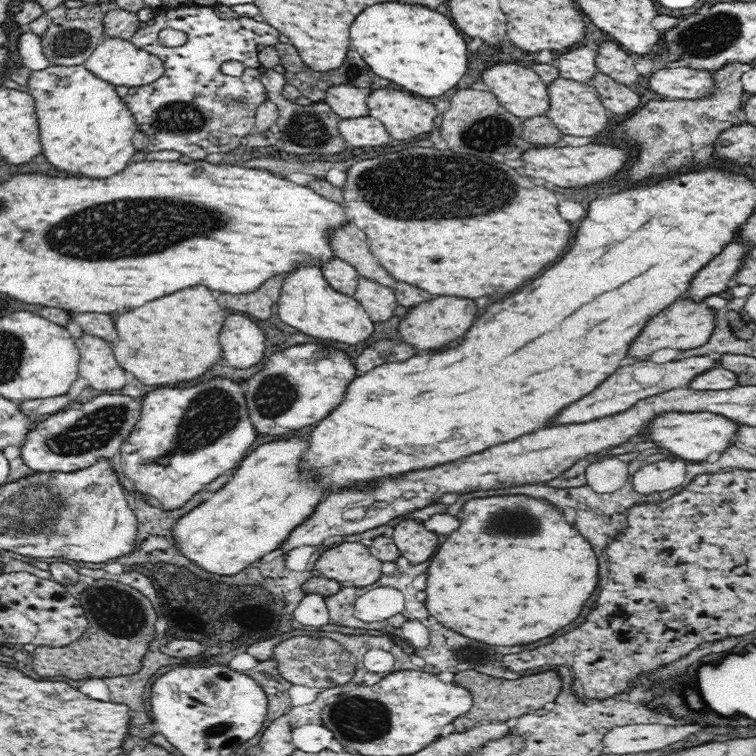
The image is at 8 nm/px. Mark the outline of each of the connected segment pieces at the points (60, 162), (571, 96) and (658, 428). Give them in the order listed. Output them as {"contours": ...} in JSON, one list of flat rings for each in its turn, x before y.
{"contours":[[[48,65,42,70,32,71,27,84,29,93,35,100,35,111,38,119,42,152,58,168,66,174,82,174,90,178,104,178,118,174,126,168,130,158,134,156,132,136,136,132,136,119,116,92,116,85,104,81,84,66]],[[558,77,547,84,549,107,546,115,558,130,572,136,588,136,600,139,609,130,610,113,600,100,600,95,590,83]],[[668,412,654,418,648,426,646,438,658,444,660,448,671,452,672,457,684,459,685,461,706,461,712,452,724,452,732,438,736,437,738,423,721,414,701,412]]]}

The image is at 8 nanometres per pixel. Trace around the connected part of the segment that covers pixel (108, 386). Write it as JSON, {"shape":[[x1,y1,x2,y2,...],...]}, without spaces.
{"shape":[[83,333,76,340,76,346,80,354,79,376,88,379,90,387,98,393,110,393,126,385,126,374,114,357,112,343]]}

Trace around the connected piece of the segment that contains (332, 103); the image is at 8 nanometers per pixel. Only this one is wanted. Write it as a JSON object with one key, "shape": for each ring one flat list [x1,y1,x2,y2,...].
{"shape":[[331,86,325,95,325,101,341,119,358,118,369,114,366,94,356,86]]}

